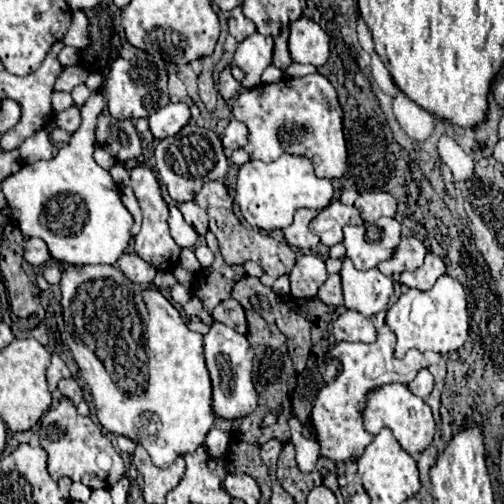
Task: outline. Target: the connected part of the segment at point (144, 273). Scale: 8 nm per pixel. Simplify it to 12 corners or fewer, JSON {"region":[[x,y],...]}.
{"region":[[124,253],[116,267],[136,285],[150,285],[156,269],[136,253]]}

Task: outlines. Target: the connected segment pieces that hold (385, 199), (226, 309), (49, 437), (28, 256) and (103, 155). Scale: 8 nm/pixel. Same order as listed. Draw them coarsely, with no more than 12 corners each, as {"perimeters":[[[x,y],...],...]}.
{"perimeters":[[[384,191],[362,193],[354,207],[366,223],[396,215],[396,199]],[[236,299],[222,301],[212,317],[238,333],[248,331]],[[62,399],[40,419],[54,481],[110,489],[122,457],[90,417]],[[28,239],[24,259],[34,267],[50,259],[42,239]],[[96,147],[94,159],[100,167],[110,169],[114,157],[102,147]]]}

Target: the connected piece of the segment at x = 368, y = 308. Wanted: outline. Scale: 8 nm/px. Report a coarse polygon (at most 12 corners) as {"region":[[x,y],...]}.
{"region":[[342,259],[344,305],[372,317],[388,307],[392,279]]}

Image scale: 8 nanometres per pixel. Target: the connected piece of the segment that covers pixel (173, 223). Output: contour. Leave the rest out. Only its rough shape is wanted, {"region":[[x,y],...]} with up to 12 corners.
{"region":[[168,199],[170,235],[180,247],[194,247],[198,233]]}

